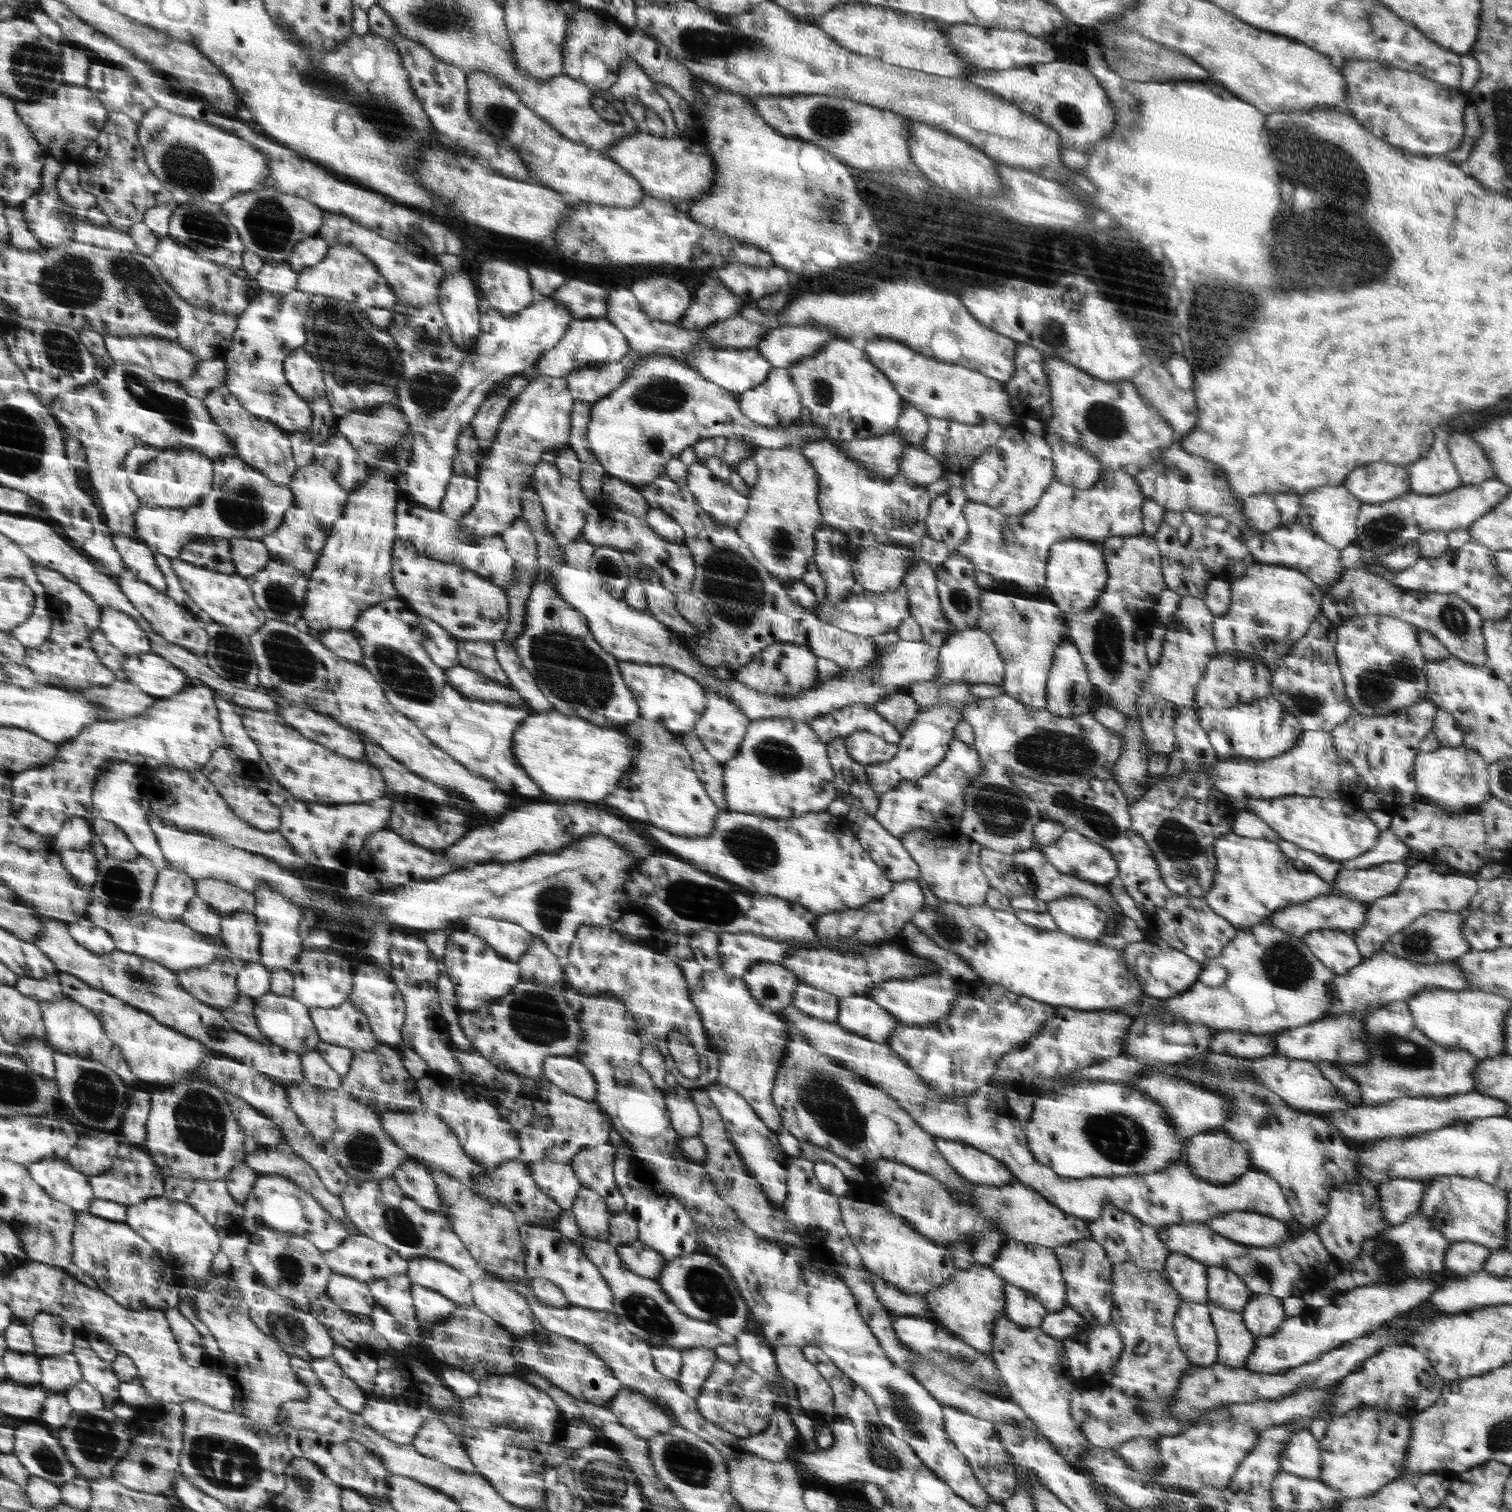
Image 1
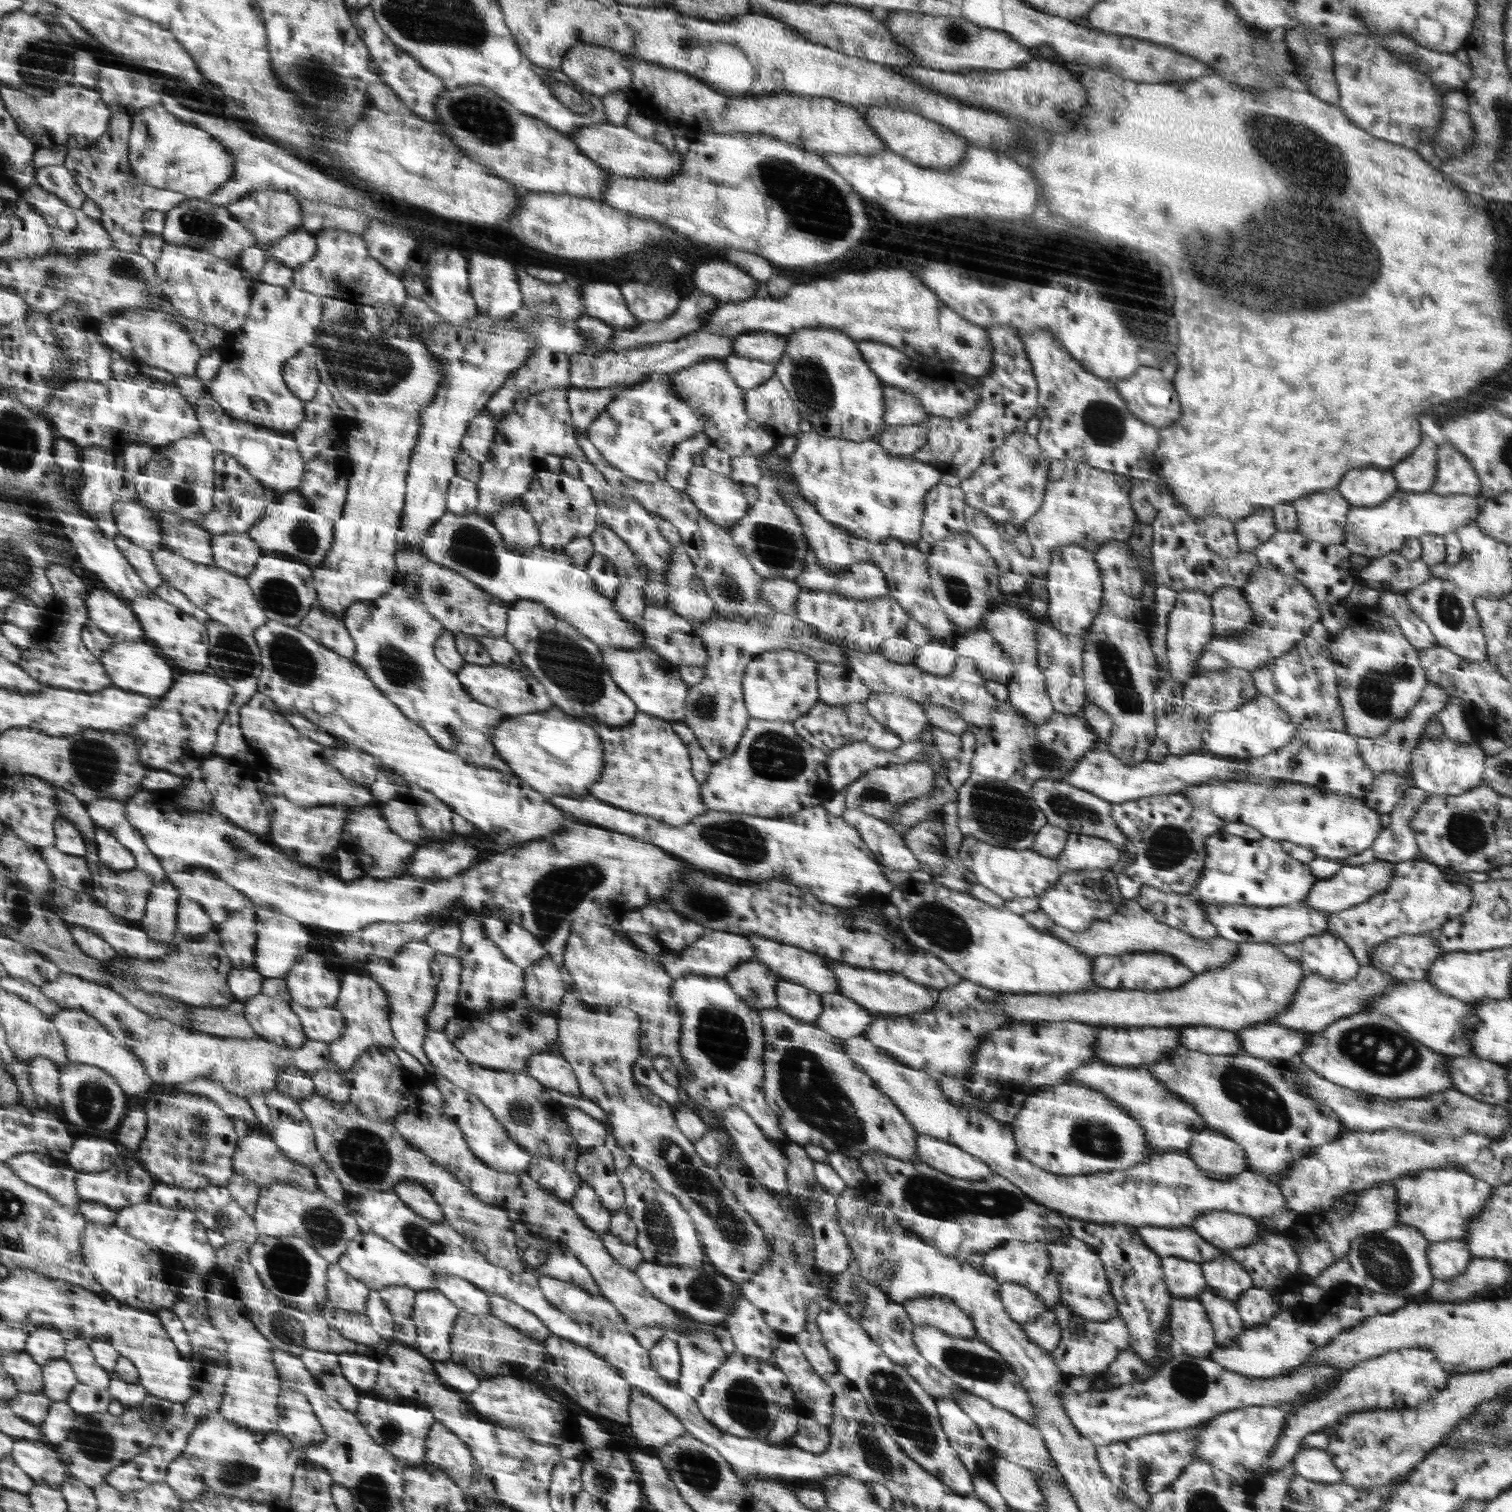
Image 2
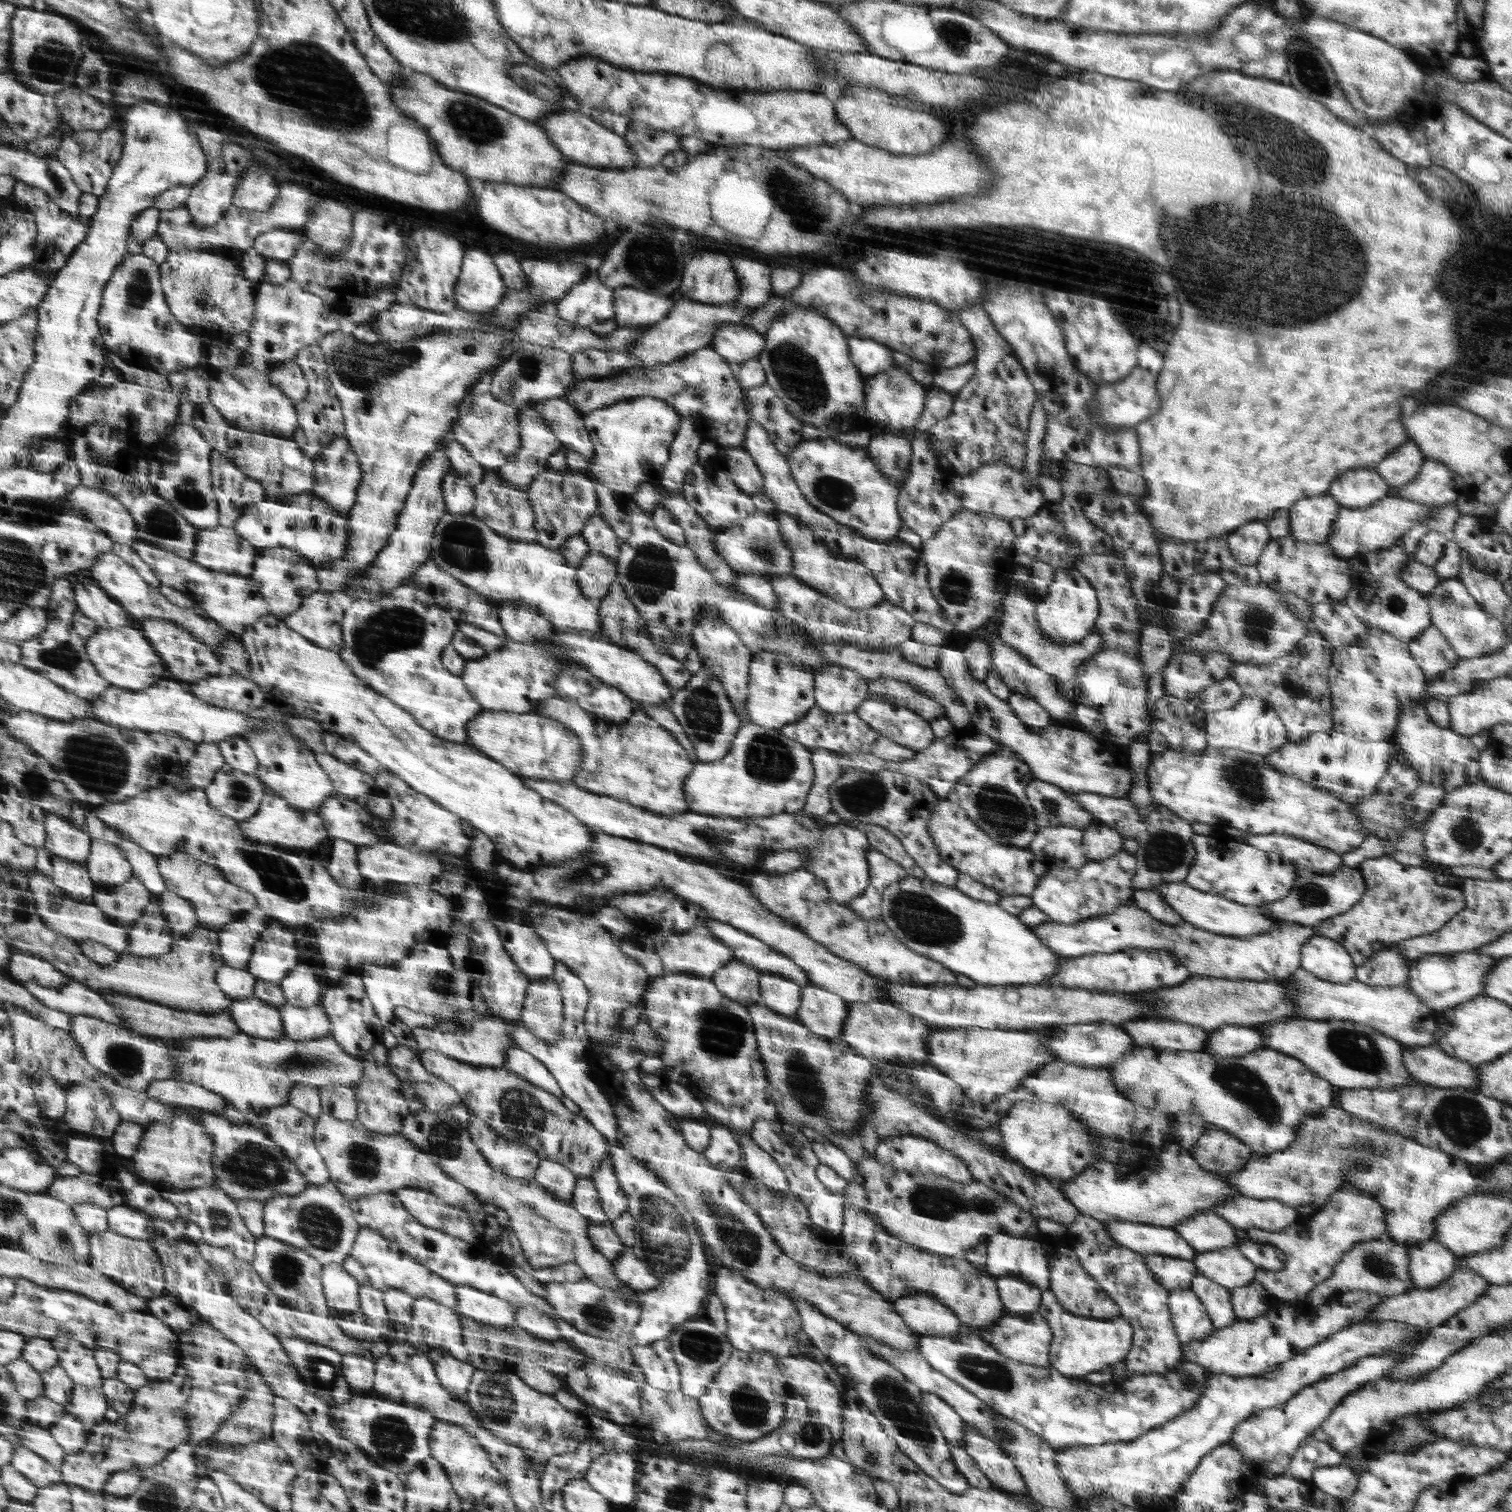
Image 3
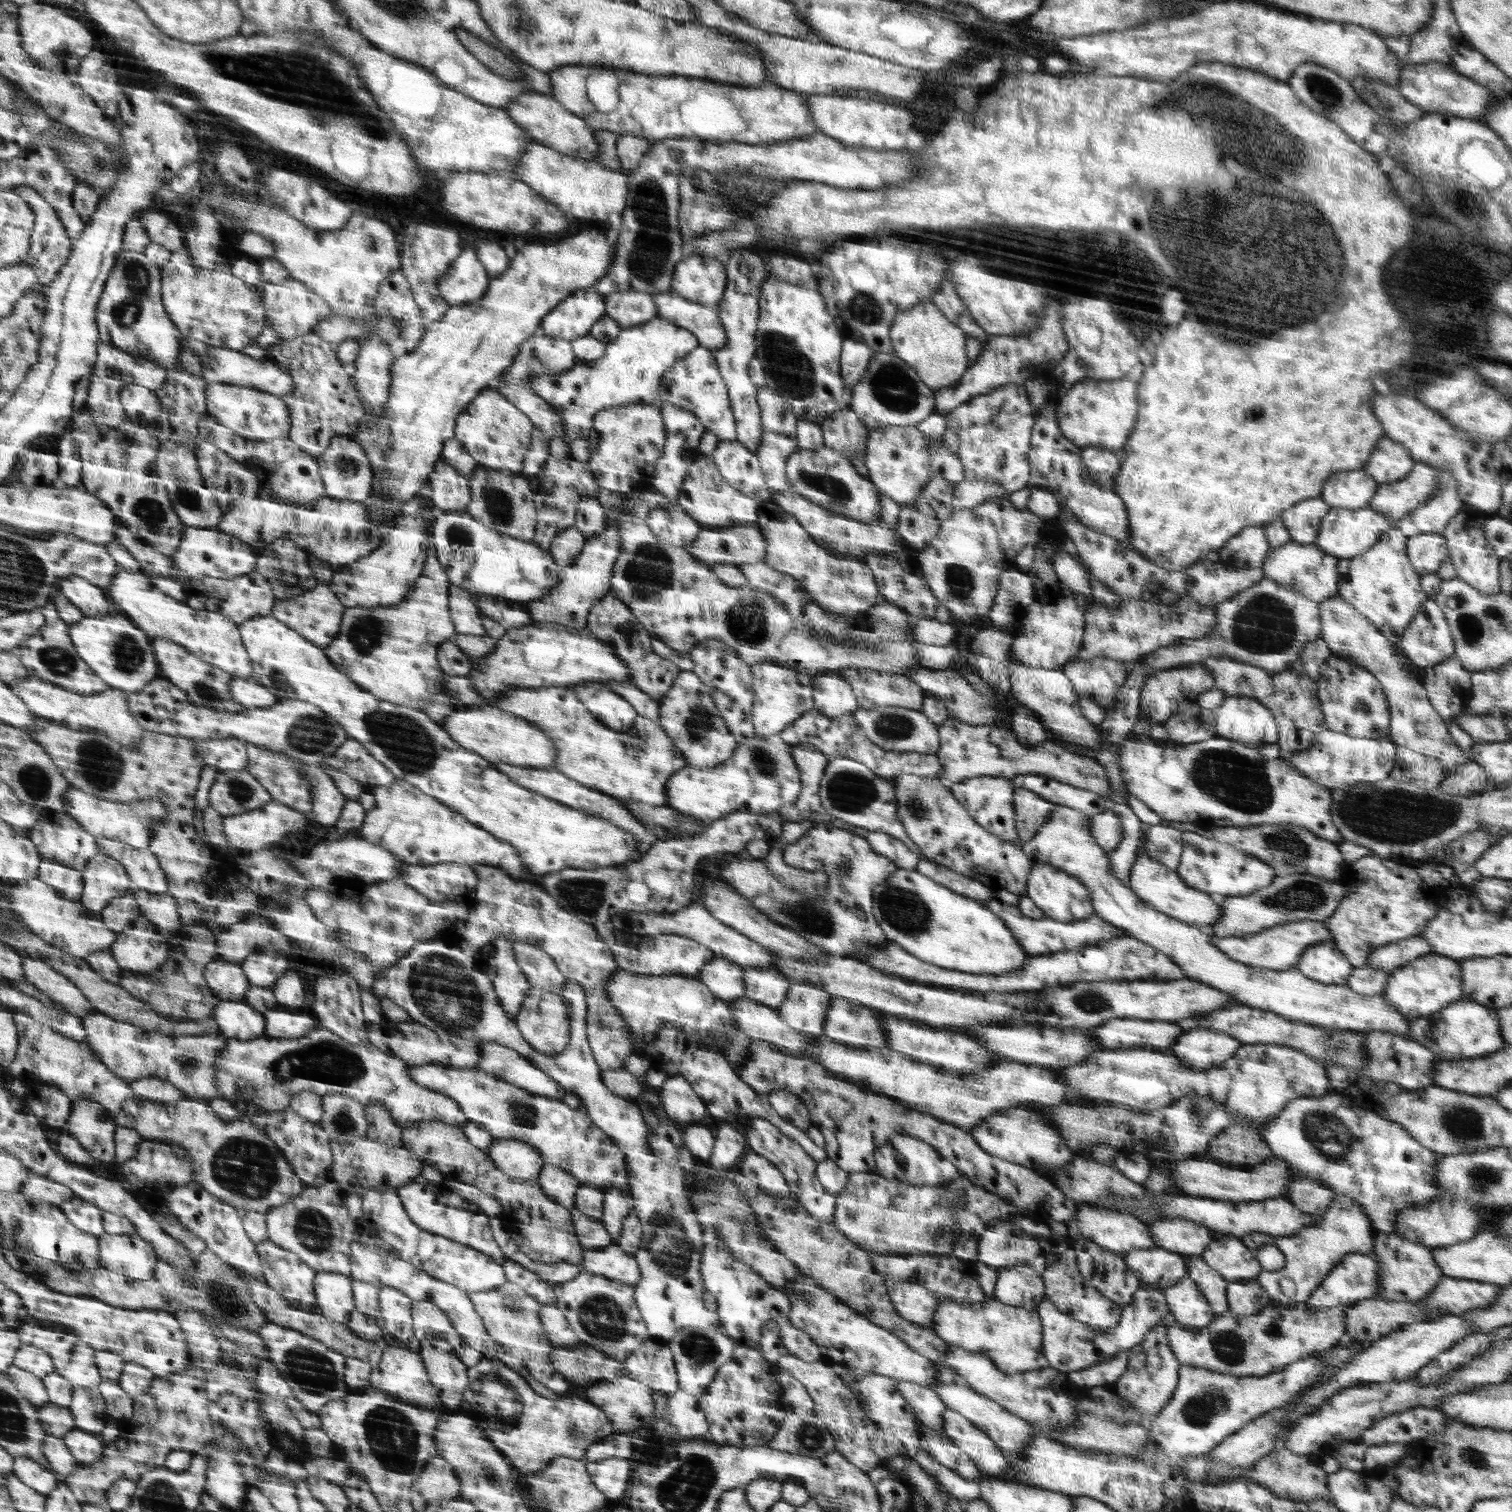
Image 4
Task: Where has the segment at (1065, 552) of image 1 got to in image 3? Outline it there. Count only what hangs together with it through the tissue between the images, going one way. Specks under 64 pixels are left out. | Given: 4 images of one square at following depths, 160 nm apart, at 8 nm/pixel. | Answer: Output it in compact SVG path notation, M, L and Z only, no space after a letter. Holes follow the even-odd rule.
M1074 566L1056 569L1048 596L1035 604L1035 615L1043 636L1055 644L1074 644L1092 632L1099 615L1096 591L1089 579Z

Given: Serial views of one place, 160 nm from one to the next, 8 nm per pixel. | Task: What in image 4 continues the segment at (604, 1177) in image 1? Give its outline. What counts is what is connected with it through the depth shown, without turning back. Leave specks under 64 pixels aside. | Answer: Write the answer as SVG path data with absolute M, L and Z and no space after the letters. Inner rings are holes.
M617 1188L603 1191L603 1213L600 1222L605 1225L605 1229L612 1234L614 1242L620 1236L625 1218L628 1216L628 1200L626 1192Z

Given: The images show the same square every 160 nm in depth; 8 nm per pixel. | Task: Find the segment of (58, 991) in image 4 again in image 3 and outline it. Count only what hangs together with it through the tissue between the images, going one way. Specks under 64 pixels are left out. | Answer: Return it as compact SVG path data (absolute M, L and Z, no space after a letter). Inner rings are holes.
M14 950L7 973L20 981L38 983L44 986L62 988L68 986L72 978L63 970L58 970L52 962Z

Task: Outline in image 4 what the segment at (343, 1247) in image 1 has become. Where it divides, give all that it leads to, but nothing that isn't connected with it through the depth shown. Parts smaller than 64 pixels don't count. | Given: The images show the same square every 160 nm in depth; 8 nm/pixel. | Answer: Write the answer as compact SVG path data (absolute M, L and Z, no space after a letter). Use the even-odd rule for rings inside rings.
M361 1217L359 1226L354 1232L352 1247L352 1273L353 1280L369 1282L378 1288L393 1287L405 1292L414 1301L426 1301L434 1303L440 1310L446 1312L454 1330L460 1334L464 1344L470 1348L476 1348L488 1358L500 1358L506 1354L502 1346L494 1342L493 1335L488 1334L486 1327L482 1324L482 1319L476 1312L476 1307L472 1304L469 1294L453 1283L444 1282L442 1279L434 1278L433 1275L426 1274L426 1271L418 1270L411 1262L406 1262L400 1257L396 1247L390 1246L385 1239L381 1239L375 1232L374 1222Z

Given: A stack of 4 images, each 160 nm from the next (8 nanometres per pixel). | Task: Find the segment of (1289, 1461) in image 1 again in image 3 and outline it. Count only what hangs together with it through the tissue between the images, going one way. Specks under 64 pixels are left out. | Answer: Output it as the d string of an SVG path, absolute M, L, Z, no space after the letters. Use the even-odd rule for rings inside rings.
M1340 1464L1316 1468L1311 1480L1315 1488L1331 1495L1336 1500L1344 1499L1346 1501L1356 1492L1359 1476L1352 1467Z

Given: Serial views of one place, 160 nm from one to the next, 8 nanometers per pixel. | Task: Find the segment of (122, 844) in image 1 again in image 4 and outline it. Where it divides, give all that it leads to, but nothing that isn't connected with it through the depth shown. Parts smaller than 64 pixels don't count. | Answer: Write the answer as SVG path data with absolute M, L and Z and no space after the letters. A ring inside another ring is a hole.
M105 852L90 861L84 875L86 898L80 901L95 914L104 913L113 899L123 897L134 887L125 863Z

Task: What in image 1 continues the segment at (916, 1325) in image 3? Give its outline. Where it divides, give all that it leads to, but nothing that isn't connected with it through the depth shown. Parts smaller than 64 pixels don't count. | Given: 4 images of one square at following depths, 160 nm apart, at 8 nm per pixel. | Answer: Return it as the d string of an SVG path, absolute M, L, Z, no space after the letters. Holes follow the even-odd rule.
M976 1263L972 1268L959 1269L949 1284L932 1290L925 1295L929 1310L936 1315L935 1320L951 1330L954 1336L969 1343L981 1353L990 1354L993 1348L996 1320L1004 1315L1007 1284L992 1267Z

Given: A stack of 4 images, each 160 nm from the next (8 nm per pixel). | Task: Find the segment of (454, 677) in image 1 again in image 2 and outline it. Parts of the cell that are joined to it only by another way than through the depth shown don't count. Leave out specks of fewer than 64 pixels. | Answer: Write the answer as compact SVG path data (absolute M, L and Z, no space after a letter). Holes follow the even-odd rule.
M466 663L456 674L462 686L478 702L505 711L512 717L540 712L546 708L549 710L553 707L553 701L546 692L545 686L542 686L542 683L530 674L528 667L524 667L522 670L510 670L508 667L496 663L490 664L490 666Z

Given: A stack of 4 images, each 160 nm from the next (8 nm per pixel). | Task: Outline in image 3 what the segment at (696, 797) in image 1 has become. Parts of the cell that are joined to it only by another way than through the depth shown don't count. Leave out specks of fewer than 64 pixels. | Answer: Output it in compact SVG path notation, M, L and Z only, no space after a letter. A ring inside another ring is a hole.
M554 696L549 700L542 701L535 712L545 715L546 718L557 719L558 722L565 723L574 734L580 737L581 746L584 749L582 760L586 760L586 762L582 762L582 774L576 774L572 780L579 787L594 794L624 801L631 806L642 808L642 810L650 810L656 814L684 814L691 810L684 786L694 769L692 758L688 755L685 747L677 741L677 737L671 731L666 730L666 727L663 727L656 719L650 718L645 711L636 710L633 716L624 723L607 723L576 703Z

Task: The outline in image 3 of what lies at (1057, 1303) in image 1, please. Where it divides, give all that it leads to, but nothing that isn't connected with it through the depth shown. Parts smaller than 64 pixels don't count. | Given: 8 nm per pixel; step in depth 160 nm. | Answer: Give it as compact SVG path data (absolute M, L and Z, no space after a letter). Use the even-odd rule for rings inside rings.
M1005 1234L988 1238L984 1244L987 1250L987 1261L984 1270L997 1277L1006 1275L1020 1277L1040 1288L1042 1293L1051 1288L1051 1269L1048 1261L1049 1245L1040 1238L1015 1237Z

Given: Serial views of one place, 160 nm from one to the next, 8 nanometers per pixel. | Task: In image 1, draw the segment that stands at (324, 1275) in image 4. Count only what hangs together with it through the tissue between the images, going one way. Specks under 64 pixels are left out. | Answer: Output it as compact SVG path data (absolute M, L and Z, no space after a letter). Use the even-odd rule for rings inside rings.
M333 1273L332 1276L334 1278L330 1278L325 1294L342 1310L370 1316L377 1304L368 1284L361 1279L350 1278L350 1275Z

